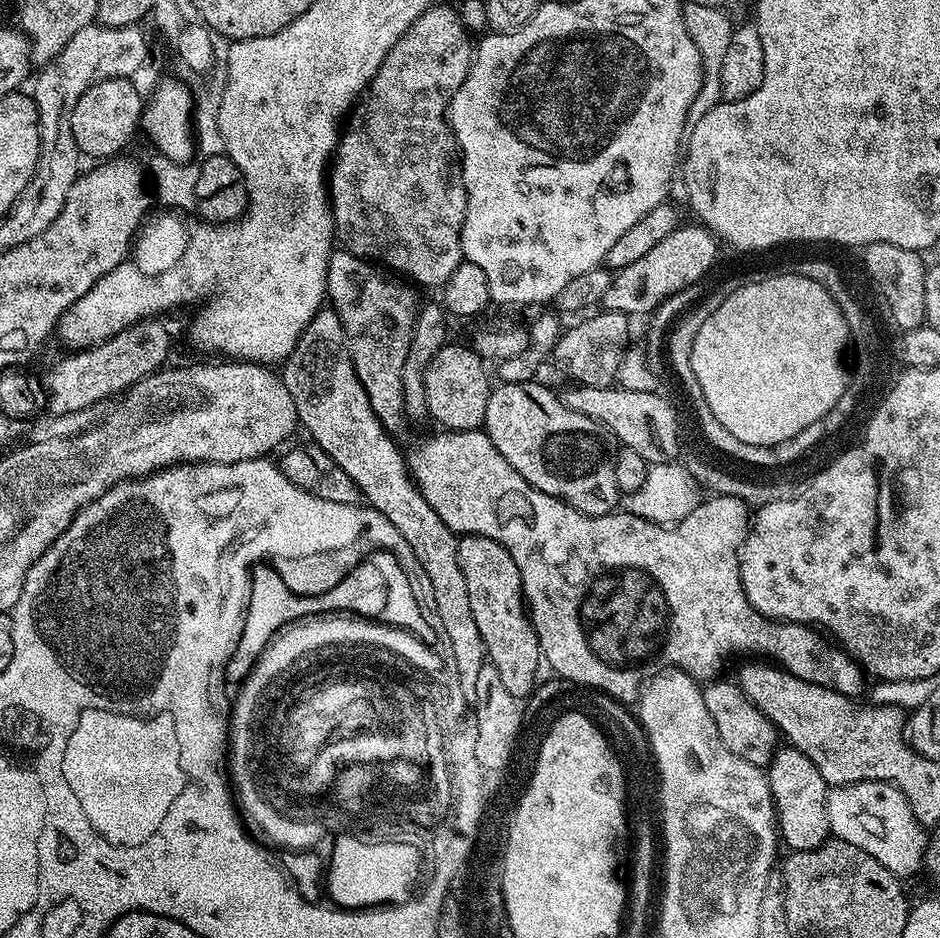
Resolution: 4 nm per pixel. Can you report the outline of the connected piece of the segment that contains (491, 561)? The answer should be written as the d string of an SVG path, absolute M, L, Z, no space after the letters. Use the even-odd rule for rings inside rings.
M485 536L459 537L458 566L462 566L462 575L466 577L466 591L470 593L470 610L474 613L474 622L478 622L478 634L482 634L482 642L487 659L498 670L506 690L517 698L528 698L537 687L536 671L542 668L542 653L540 638L536 634L536 627L530 619L529 609L524 599L524 587L518 566L514 566L514 558L510 558L507 550L498 542Z

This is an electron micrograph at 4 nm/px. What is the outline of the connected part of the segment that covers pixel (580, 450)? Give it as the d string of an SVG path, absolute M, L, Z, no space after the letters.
M497 383L488 393L483 431L526 482L565 500L582 514L604 516L617 507L622 493L618 478L614 478L616 461L610 452L608 456L596 433L597 421L570 410L557 393L555 396L546 385L536 383Z

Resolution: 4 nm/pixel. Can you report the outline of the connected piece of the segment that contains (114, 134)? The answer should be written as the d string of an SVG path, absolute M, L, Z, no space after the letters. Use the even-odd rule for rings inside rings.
M110 78L90 86L82 98L78 98L78 106L74 106L70 126L74 130L74 142L78 142L81 153L85 157L116 158L132 139L142 124L142 113L145 101L140 101L140 92L128 78Z

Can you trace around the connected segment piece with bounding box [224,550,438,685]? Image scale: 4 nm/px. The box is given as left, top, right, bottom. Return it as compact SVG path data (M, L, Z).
M371 552L360 563L348 571L348 575L330 590L317 596L300 596L292 592L277 574L271 563L261 562L252 570L250 602L242 638L234 646L234 654L224 667L224 679L229 685L239 685L248 679L252 668L281 630L303 621L305 618L320 618L325 614L351 614L356 618L379 618L389 626L405 628L424 644L435 645L438 629L426 618L418 598L414 594L408 575L402 570L395 552Z

